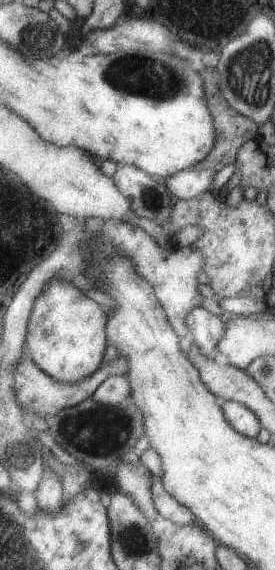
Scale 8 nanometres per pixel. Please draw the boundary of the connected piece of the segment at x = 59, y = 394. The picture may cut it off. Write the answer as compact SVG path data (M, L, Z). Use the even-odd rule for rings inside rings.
M123 355L117 356L110 365L104 364L103 367L91 377L77 383L60 382L51 374L48 374L33 359L26 357L19 362L17 366L17 395L19 403L27 410L28 413L36 414L40 417L47 418L48 415L56 416L61 410L72 408L82 404L85 400L92 398L95 392L111 376L128 375L130 370L129 360Z

